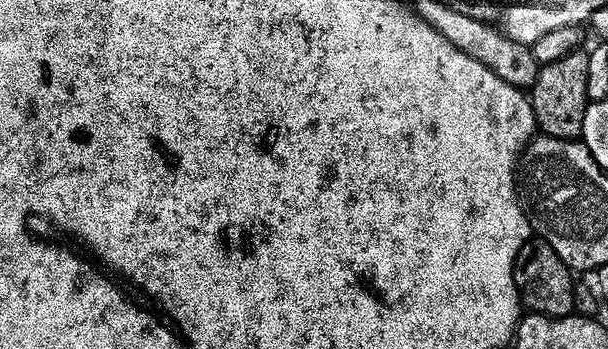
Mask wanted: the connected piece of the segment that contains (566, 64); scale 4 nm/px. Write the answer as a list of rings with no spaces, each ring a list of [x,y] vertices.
[[[578,47],[572,53],[538,68],[528,98],[529,104],[533,107],[533,120],[536,128],[544,136],[558,137],[564,141],[580,138],[585,107],[590,102],[587,95],[588,58],[588,52]]]

